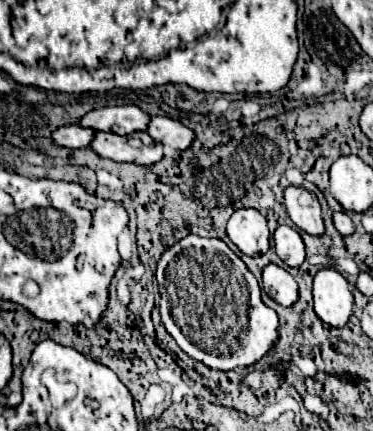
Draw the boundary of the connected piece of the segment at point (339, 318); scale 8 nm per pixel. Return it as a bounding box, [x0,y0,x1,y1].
[313,268,353,328]

